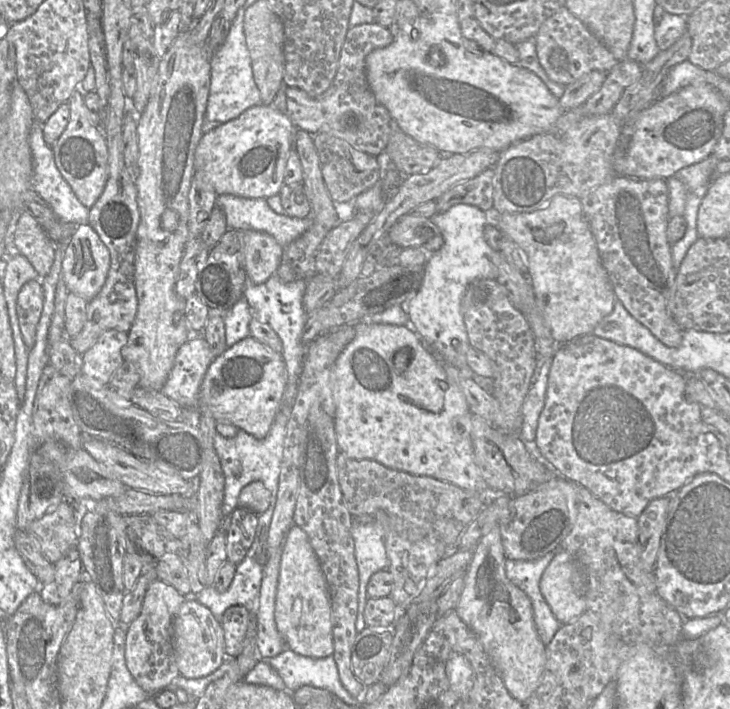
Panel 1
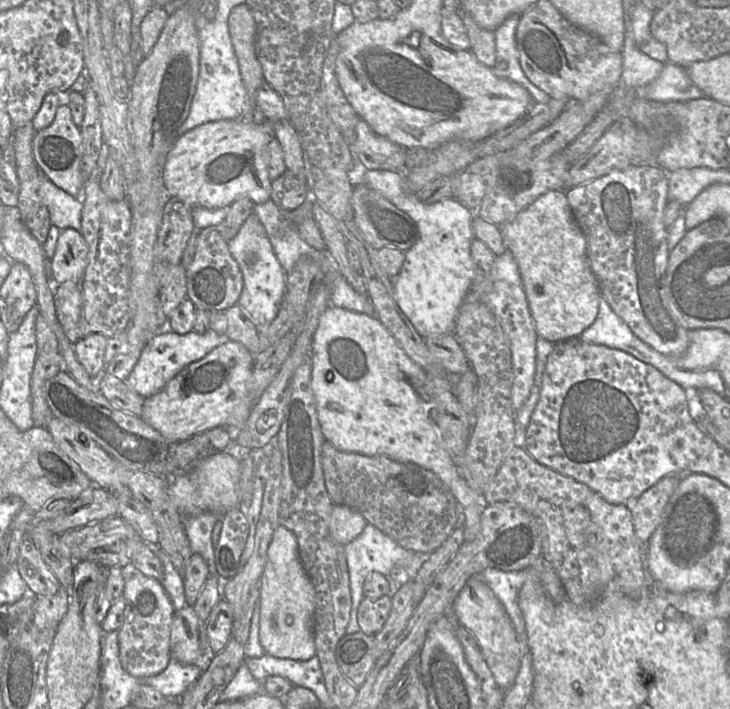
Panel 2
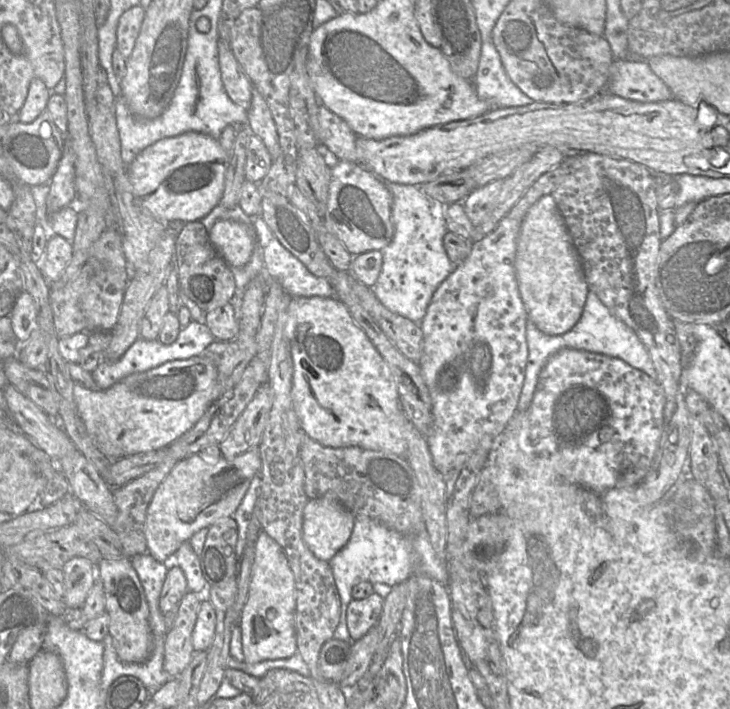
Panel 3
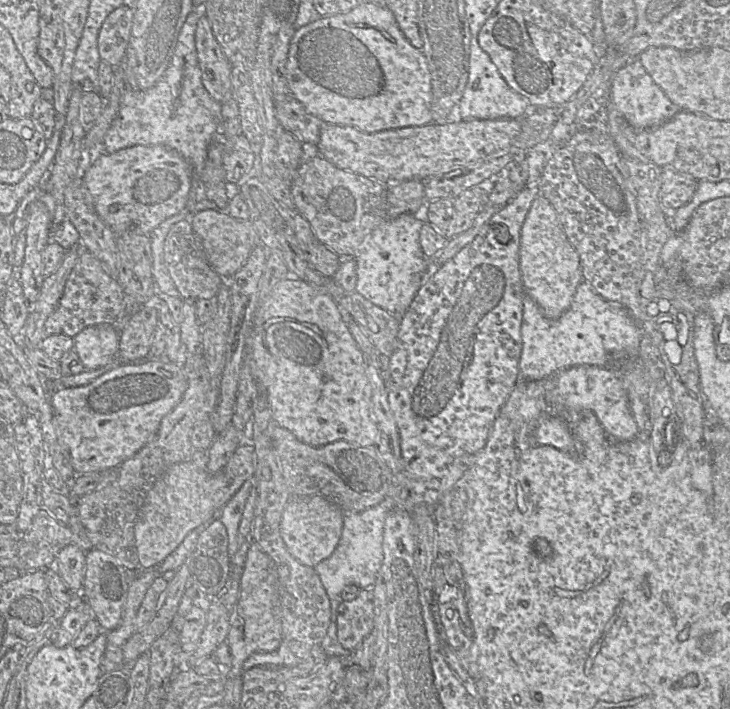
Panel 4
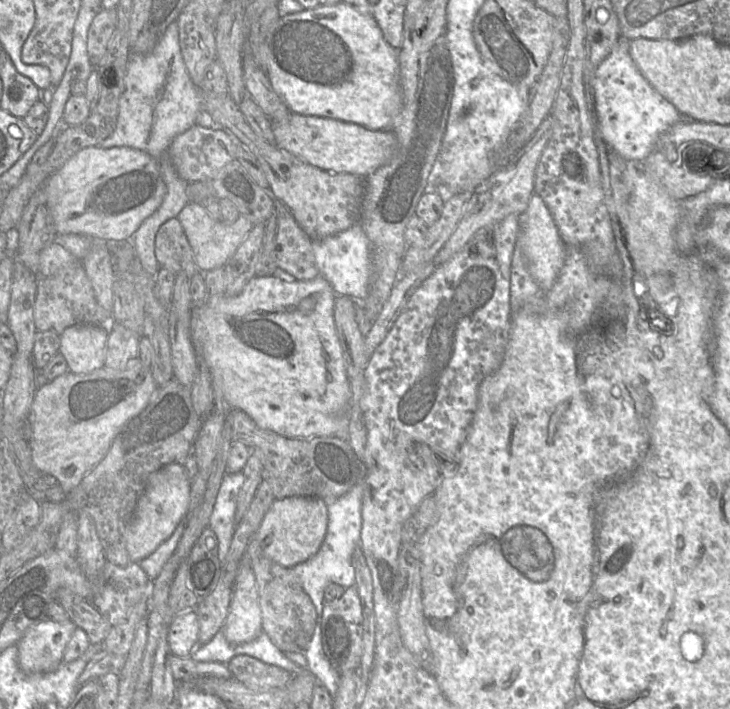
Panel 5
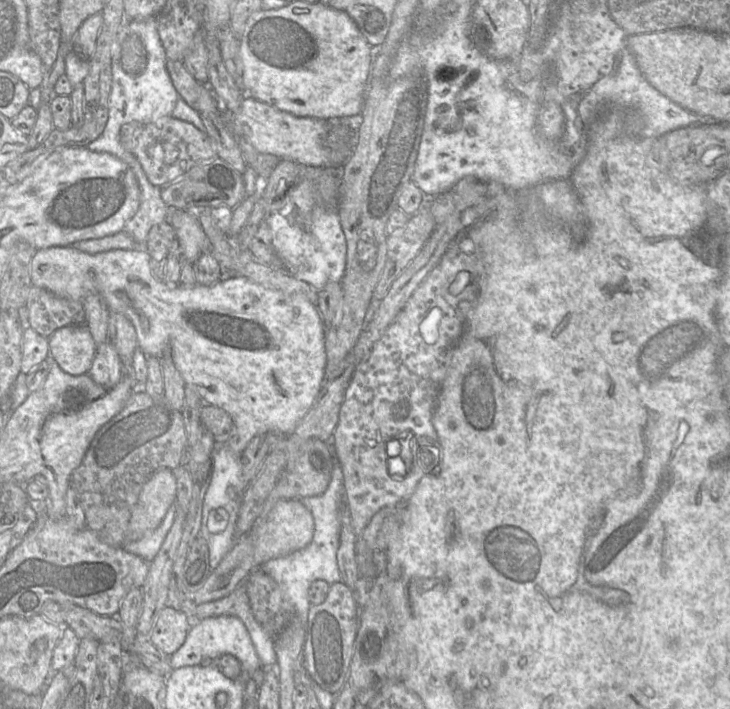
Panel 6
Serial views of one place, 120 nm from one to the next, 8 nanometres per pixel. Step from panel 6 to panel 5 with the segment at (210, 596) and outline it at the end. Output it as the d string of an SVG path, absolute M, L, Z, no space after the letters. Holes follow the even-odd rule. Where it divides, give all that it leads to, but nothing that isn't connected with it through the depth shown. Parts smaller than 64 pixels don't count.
M288 497L274 500L258 530L252 535L242 560L249 564L253 558L265 557L285 567L293 567L313 557L327 533L328 501L315 497Z

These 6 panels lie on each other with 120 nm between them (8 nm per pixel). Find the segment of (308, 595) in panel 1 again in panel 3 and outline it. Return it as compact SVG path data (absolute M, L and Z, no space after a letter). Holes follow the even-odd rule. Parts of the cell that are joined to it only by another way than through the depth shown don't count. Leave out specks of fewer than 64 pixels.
M264 531L259 533L255 543L252 566L248 597L239 618L243 661L254 664L289 658L298 652L295 578L282 547Z

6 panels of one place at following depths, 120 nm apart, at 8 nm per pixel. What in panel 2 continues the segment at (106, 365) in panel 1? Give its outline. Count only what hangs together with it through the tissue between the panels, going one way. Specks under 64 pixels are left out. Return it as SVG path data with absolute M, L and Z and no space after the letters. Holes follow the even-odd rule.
M93 333L81 337L73 344L77 359L93 378L99 376L105 370L107 342L108 337L100 333Z

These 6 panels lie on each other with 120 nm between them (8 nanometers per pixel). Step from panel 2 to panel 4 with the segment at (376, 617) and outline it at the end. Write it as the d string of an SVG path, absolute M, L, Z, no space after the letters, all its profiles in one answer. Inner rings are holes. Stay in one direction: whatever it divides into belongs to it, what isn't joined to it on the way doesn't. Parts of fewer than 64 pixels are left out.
M362 588L353 600L343 600L337 611L338 641L353 653L373 630L374 602L370 589Z

